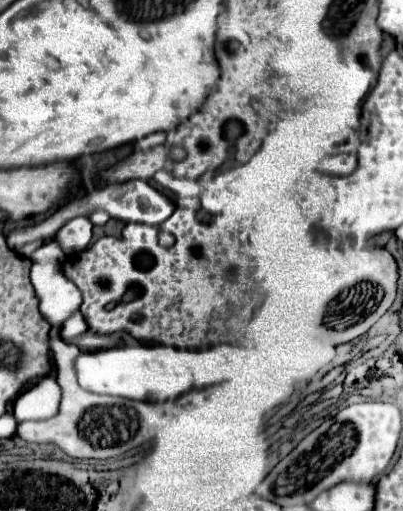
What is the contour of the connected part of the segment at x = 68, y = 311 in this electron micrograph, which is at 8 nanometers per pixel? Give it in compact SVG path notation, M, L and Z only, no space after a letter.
M46 241L30 257L32 259L30 279L32 279L32 285L36 289L36 297L40 301L40 313L54 327L62 325L68 317L72 317L76 311L80 311L80 305L82 305L82 293L80 293L80 289L70 279L66 279L62 275L62 269L60 269L60 263L58 263L58 259L62 259L62 257L64 257L62 249L58 247L58 243L52 243L52 241Z

